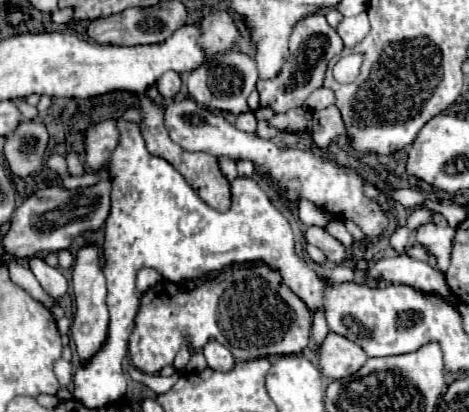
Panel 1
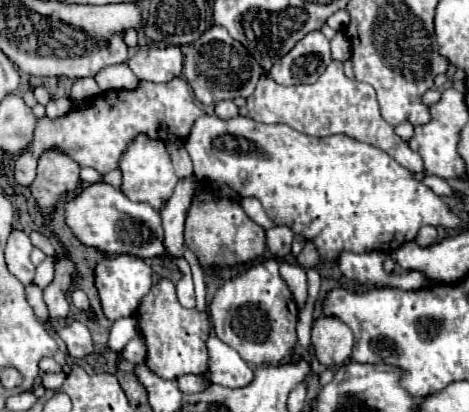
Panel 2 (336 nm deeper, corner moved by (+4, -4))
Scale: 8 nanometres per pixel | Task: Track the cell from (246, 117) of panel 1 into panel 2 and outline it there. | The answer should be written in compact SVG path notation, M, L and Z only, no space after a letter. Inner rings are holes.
M221 101L215 105L215 115L221 119L233 119L239 115L239 109L233 101Z

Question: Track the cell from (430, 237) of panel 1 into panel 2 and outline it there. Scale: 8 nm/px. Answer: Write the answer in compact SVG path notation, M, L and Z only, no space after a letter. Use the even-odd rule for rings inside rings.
M431 225L421 227L421 231L419 231L419 233L417 233L417 237L415 237L415 241L417 241L421 247L433 245L433 243L435 243L435 239L437 239L437 229L435 229L435 227L431 227Z

